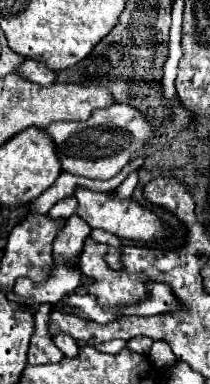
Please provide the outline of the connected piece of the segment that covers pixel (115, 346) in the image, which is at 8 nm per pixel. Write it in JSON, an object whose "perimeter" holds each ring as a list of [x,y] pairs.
{"perimeter":[[[109,340],[109,342],[101,342],[101,344],[95,344],[95,348],[99,348],[101,352],[107,352],[107,354],[111,354],[111,352],[121,352],[123,348],[125,348],[125,340]]]}

